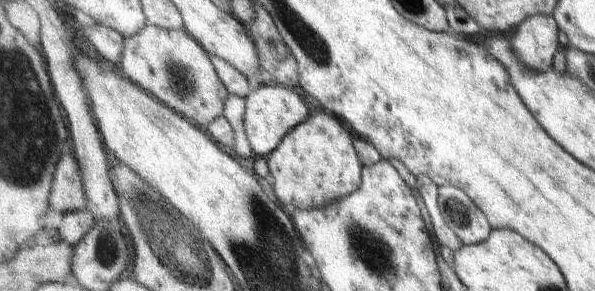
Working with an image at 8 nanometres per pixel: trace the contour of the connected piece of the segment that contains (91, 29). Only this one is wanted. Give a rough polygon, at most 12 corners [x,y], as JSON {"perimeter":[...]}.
{"perimeter":[[100,25],[88,26],[86,36],[111,65],[119,66],[125,36]]}

